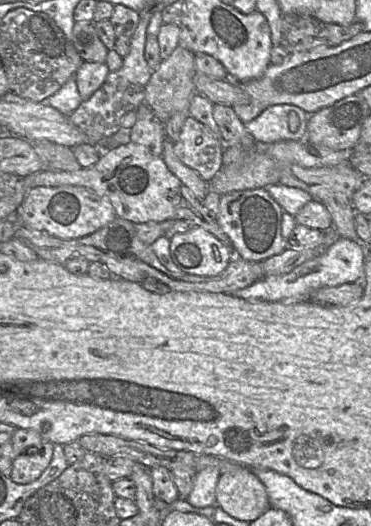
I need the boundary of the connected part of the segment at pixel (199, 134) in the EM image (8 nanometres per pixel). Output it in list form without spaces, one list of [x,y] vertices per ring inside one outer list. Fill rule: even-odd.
[[[192,116],[186,118],[178,140],[173,143],[173,148],[178,159],[207,182],[223,167],[222,141],[217,139],[208,127]]]

